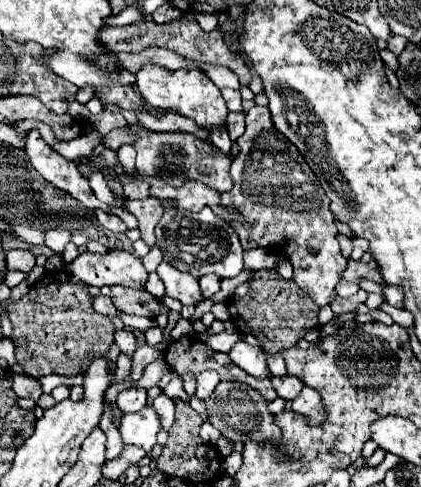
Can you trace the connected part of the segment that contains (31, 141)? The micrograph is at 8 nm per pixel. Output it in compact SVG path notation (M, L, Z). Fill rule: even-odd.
M35 129L27 133L27 157L33 163L33 167L37 169L37 173L45 181L49 181L57 189L69 193L71 197L81 201L87 209L93 209L93 207L103 209L103 207L107 207L105 203L101 203L93 195L93 191L89 187L89 181L75 169L75 163L69 163L69 159L55 153L41 139L39 131L35 131Z

